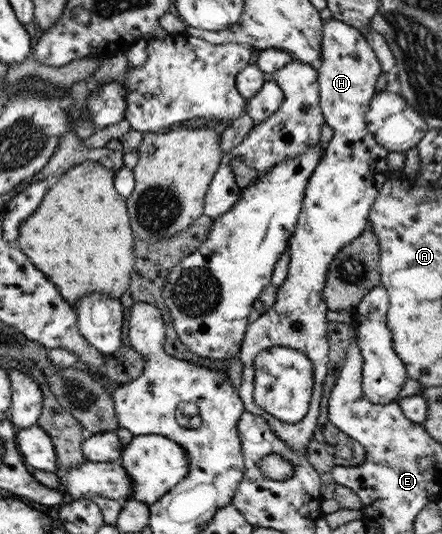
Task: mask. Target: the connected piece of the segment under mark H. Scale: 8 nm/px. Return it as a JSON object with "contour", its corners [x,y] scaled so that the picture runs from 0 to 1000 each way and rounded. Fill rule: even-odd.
{"contour":[[[751,34],[731,41],[722,105],[724,200],[756,247],[753,257],[688,360],[686,386],[654,451],[656,493],[645,528],[629,539],[622,569],[561,607],[538,663],[550,684],[550,717],[538,738],[557,772],[590,783],[602,783],[604,772],[581,760],[572,745],[579,667],[618,648],[647,648],[683,659],[706,678],[710,721],[697,773],[670,792],[606,790],[654,843],[676,850],[692,850],[715,809],[733,712],[744,693],[742,601],[735,594],[742,573],[729,558],[740,507],[774,461],[803,449],[837,419],[844,380],[887,328],[876,307],[882,283],[844,258],[826,228],[826,212],[848,182],[848,157],[864,135],[848,97],[808,52]]]}

